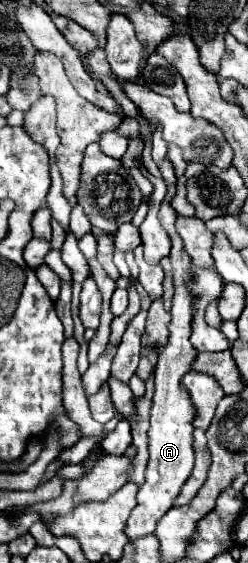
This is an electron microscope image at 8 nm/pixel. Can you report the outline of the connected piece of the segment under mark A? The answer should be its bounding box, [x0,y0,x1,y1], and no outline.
[125,127,197,541]

